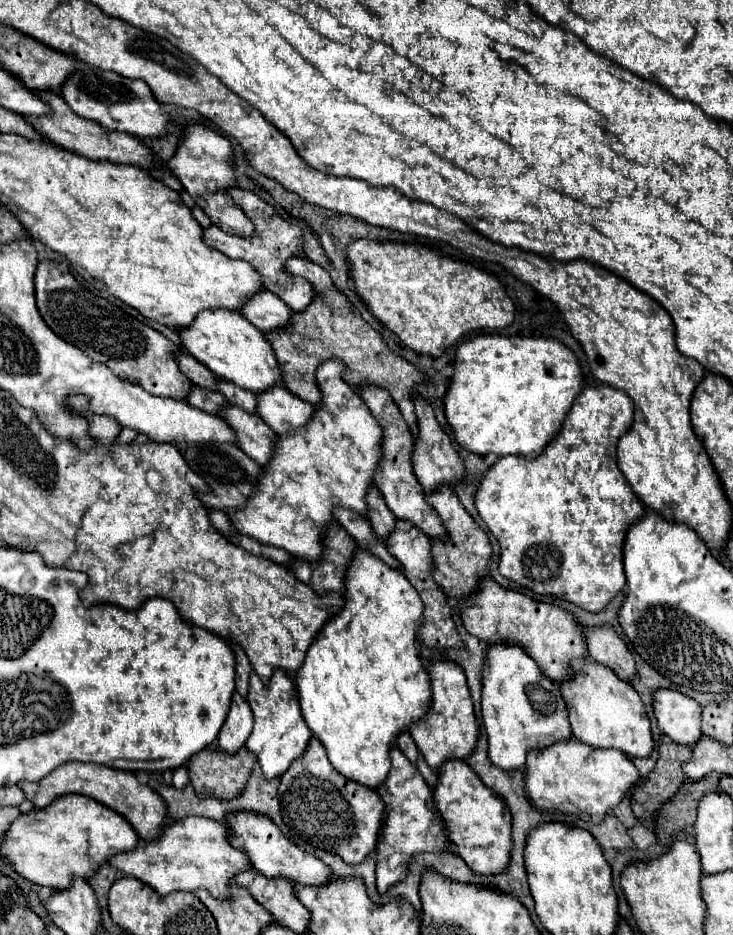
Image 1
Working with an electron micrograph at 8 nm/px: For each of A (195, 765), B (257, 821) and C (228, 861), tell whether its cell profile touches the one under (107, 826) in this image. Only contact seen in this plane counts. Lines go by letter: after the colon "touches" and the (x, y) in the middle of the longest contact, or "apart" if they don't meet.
A: apart
B: apart
C: touches (124, 851)

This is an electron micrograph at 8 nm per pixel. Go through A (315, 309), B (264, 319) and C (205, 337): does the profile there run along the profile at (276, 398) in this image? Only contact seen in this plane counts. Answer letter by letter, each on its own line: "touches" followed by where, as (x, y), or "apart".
A: touches (298, 396)
B: apart
C: touches (270, 389)

